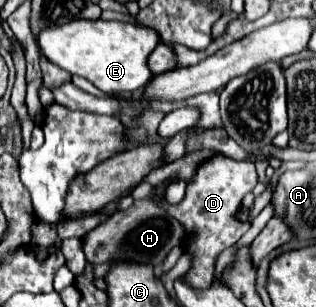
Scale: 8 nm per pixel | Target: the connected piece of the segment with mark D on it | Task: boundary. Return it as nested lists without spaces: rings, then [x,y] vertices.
[[[220,154],[220,156],[214,156],[208,162],[200,164],[192,182],[186,188],[184,200],[178,206],[170,206],[166,200],[162,202],[164,208],[168,210],[168,214],[174,216],[186,228],[186,234],[194,236],[194,242],[188,246],[188,252],[194,256],[194,264],[192,264],[190,272],[186,274],[188,282],[192,286],[208,288],[212,282],[214,262],[216,262],[218,254],[222,250],[230,248],[232,244],[236,244],[238,238],[250,228],[248,222],[238,222],[234,218],[234,214],[240,208],[242,198],[248,192],[252,192],[256,184],[258,184],[258,176],[256,176],[254,164],[242,162],[242,160],[232,160],[232,158]]]

